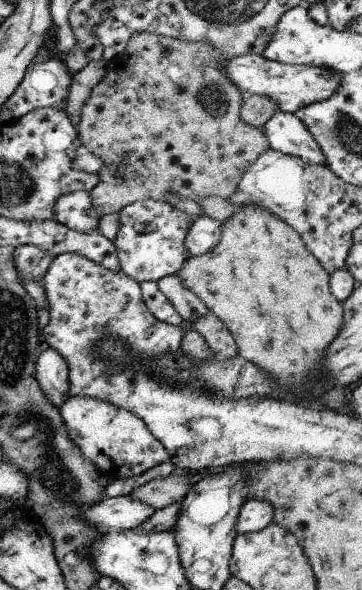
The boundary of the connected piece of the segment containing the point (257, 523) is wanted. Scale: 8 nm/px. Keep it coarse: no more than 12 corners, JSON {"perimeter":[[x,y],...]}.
{"perimeter":[[256,497],[241,506],[236,530],[256,532],[273,522],[272,505]]}

